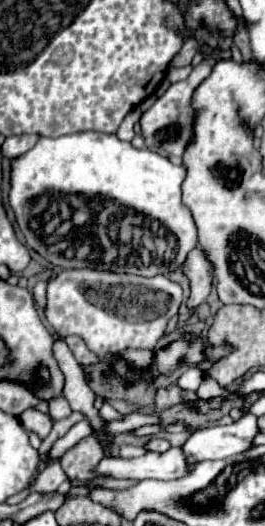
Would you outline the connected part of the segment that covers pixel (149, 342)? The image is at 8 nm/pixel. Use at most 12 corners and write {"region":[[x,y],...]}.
{"region":[[98,269],[48,281],[60,337],[106,355],[154,349],[178,283]]}

